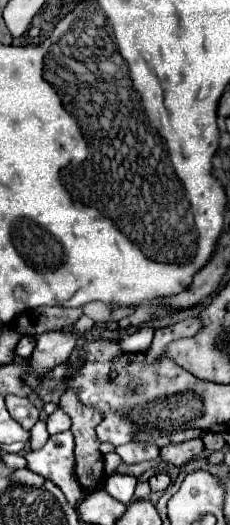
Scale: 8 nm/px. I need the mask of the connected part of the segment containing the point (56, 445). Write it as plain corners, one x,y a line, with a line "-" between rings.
69,430
51,436
41,450
29,450
25,458
29,462
29,470
57,484
73,508
85,500
85,492
75,478
73,434

